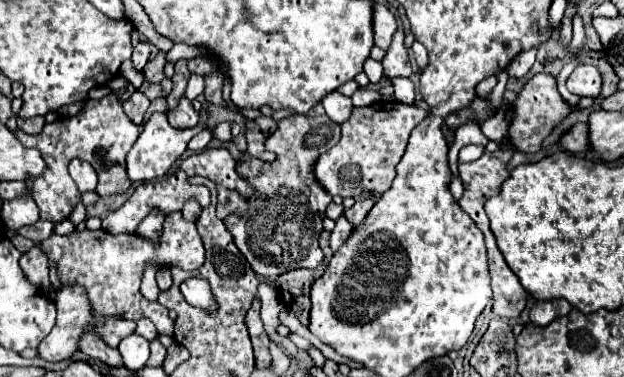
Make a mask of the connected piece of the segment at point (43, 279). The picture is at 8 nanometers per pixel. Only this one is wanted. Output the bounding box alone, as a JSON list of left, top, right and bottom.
[20,246,50,288]

